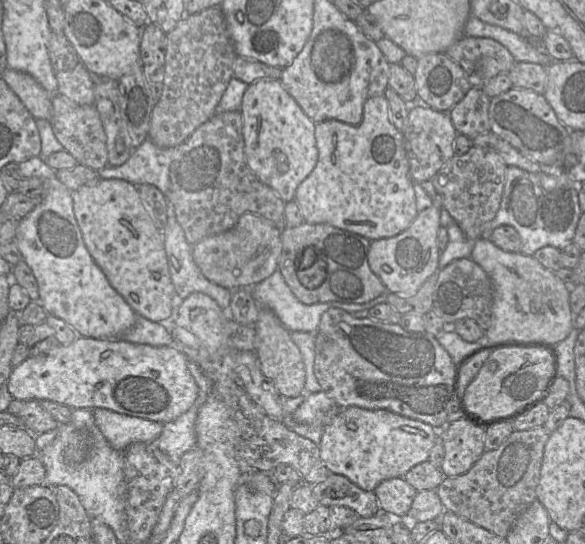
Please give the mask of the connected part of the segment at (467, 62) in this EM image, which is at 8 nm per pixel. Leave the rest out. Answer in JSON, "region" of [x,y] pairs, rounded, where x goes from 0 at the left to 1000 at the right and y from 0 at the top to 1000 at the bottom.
{"region":[[[793,66],[761,97],[791,125],[807,160],[817,162],[855,132],[870,132],[880,118],[872,94],[836,68]]]}

